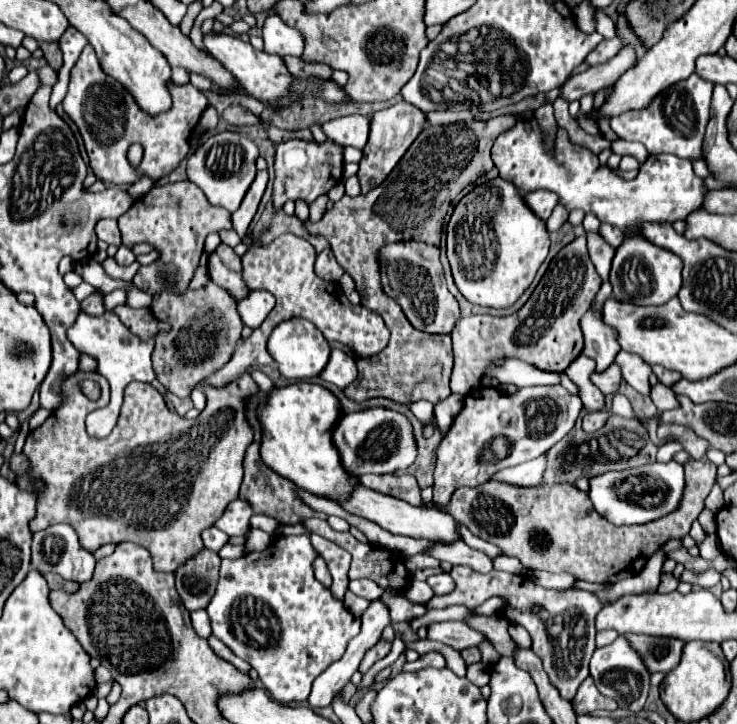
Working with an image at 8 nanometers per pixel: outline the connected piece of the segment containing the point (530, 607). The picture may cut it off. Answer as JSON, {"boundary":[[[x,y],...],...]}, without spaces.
{"boundary":[[[453,567],[449,573],[455,579],[455,589],[447,595],[433,595],[427,609],[465,605],[469,609],[479,607],[485,599],[499,595],[507,601],[505,617],[511,623],[523,625],[531,635],[531,649],[543,659],[543,669],[557,691],[571,701],[581,681],[589,675],[589,659],[595,651],[595,615],[603,607],[589,591],[555,591],[535,585],[529,577],[511,575],[505,571],[477,573],[469,567]]]}

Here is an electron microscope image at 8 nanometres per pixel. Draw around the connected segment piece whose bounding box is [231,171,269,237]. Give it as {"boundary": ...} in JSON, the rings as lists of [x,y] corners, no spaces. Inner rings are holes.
{"boundary":[[[267,171],[257,173],[255,181],[251,183],[251,187],[249,187],[249,191],[247,191],[247,195],[245,195],[245,199],[241,203],[241,207],[231,215],[233,229],[235,229],[235,233],[239,237],[245,237],[247,231],[249,231],[249,223],[251,223],[251,219],[253,219],[253,215],[257,211],[257,205],[259,205],[261,197],[263,197],[263,191],[267,187],[267,179],[269,179]]]}

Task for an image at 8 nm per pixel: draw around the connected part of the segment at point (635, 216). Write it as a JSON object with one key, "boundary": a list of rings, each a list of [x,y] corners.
{"boundary":[[[519,121],[497,139],[497,145],[493,147],[493,163],[499,169],[499,177],[513,183],[519,193],[537,189],[553,191],[559,195],[559,205],[567,211],[581,209],[583,213],[593,213],[601,223],[619,227],[625,233],[641,231],[643,223],[671,223],[685,219],[685,215],[701,207],[707,191],[701,177],[693,173],[691,161],[677,155],[649,155],[637,177],[623,181],[610,169],[599,165],[595,153],[569,143],[563,129],[557,131],[555,149],[553,157],[545,153],[537,121]]]}

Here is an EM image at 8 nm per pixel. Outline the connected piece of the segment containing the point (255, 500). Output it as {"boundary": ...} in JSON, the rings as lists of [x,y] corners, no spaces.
{"boundary":[[[253,441],[247,449],[247,455],[245,455],[245,461],[243,461],[243,467],[245,467],[245,479],[243,479],[243,485],[241,485],[241,491],[239,491],[239,499],[249,503],[253,507],[255,513],[263,513],[263,515],[269,515],[269,517],[275,517],[279,523],[285,523],[285,525],[293,525],[293,523],[299,523],[299,521],[305,521],[309,517],[319,517],[319,519],[327,519],[325,513],[319,513],[315,509],[311,509],[297,493],[297,485],[293,485],[289,479],[277,475],[275,471],[271,471],[269,467],[263,465],[261,461],[261,455],[259,455],[259,441]]]}

